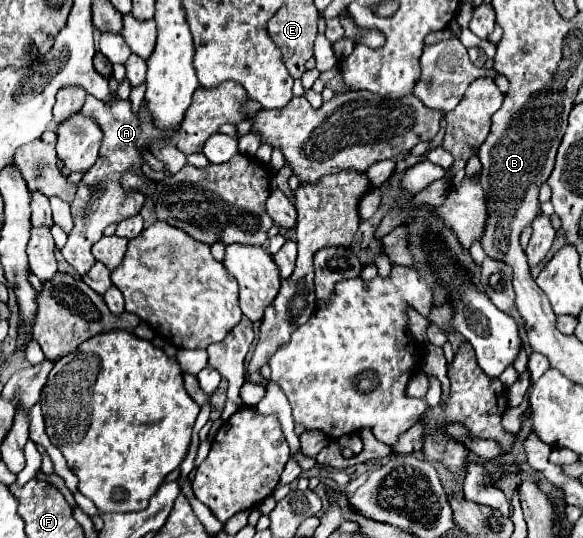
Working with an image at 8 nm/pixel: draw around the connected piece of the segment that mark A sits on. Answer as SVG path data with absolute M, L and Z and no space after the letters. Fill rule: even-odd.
M111 91L111 101L97 101L95 97L87 97L81 113L85 117L93 117L97 125L101 125L103 131L103 143L99 149L97 163L83 175L79 187L77 187L77 199L71 203L73 213L73 229L67 235L67 243L61 249L63 259L73 265L81 275L89 271L89 267L95 263L95 257L91 255L91 245L103 237L103 229L111 223L119 223L125 217L133 217L141 211L145 195L143 193L125 193L121 189L121 177L129 173L129 169L137 169L137 173L143 173L145 153L149 151L151 141L171 141L169 137L163 137L159 129L149 121L149 109L145 109L145 101L139 109L139 113L133 113L131 101L123 101L117 97L117 93Z

